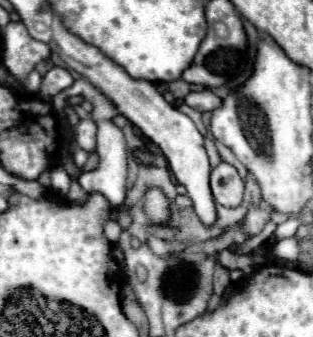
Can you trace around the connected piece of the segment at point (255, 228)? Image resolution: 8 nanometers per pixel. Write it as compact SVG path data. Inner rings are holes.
M267 206L251 208L243 220L243 228L251 234L259 234L263 230L263 226L267 224L269 216L271 216L271 208L267 208Z

